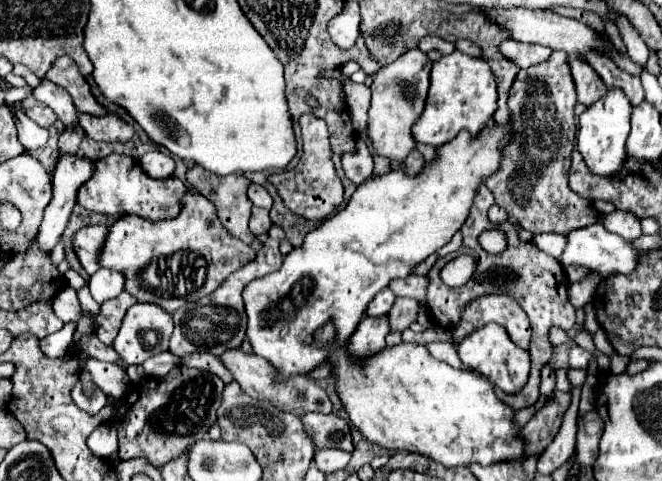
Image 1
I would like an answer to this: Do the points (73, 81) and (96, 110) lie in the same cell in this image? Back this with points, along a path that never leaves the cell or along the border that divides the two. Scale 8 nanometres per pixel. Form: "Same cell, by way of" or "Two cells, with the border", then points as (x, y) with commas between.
Same cell, by way of (80, 99)

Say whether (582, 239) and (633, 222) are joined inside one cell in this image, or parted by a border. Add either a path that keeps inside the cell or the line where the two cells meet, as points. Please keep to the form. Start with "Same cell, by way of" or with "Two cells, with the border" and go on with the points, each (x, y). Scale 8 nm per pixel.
Two cells, with the border (601, 223), (610, 232), (613, 232), (614, 234), (617, 234), (618, 236), (625, 238), (626, 240), (632, 241)

